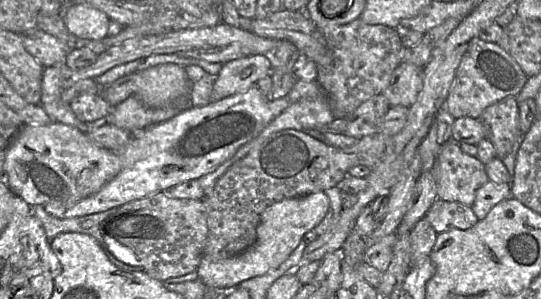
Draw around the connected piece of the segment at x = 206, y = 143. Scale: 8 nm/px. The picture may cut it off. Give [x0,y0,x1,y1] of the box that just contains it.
[43,85,290,218]

